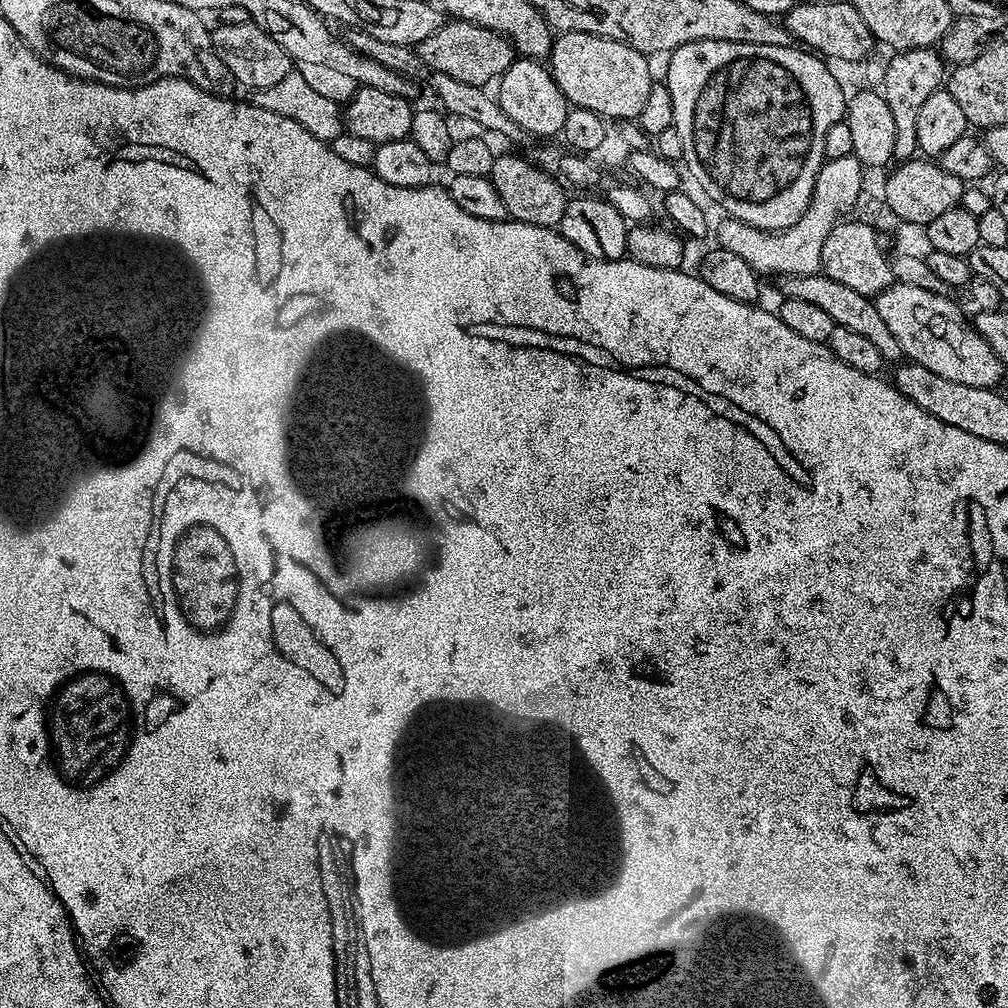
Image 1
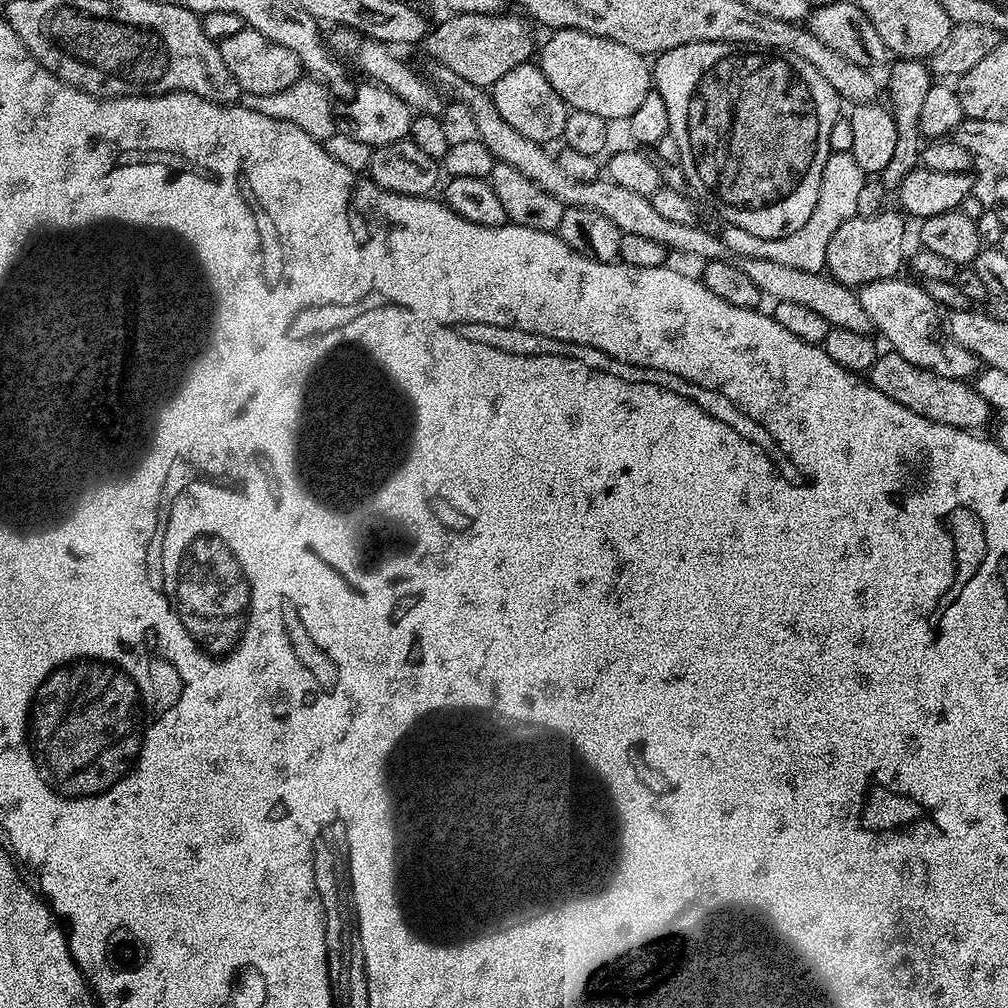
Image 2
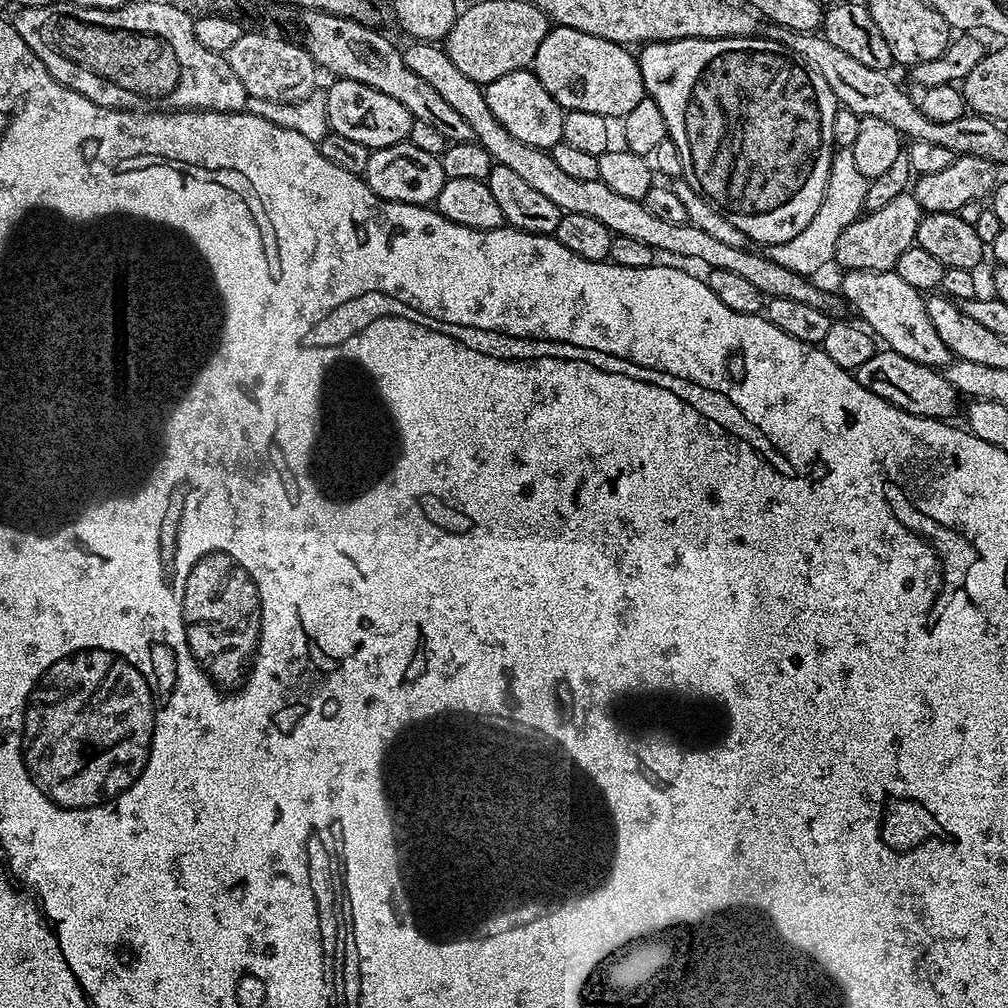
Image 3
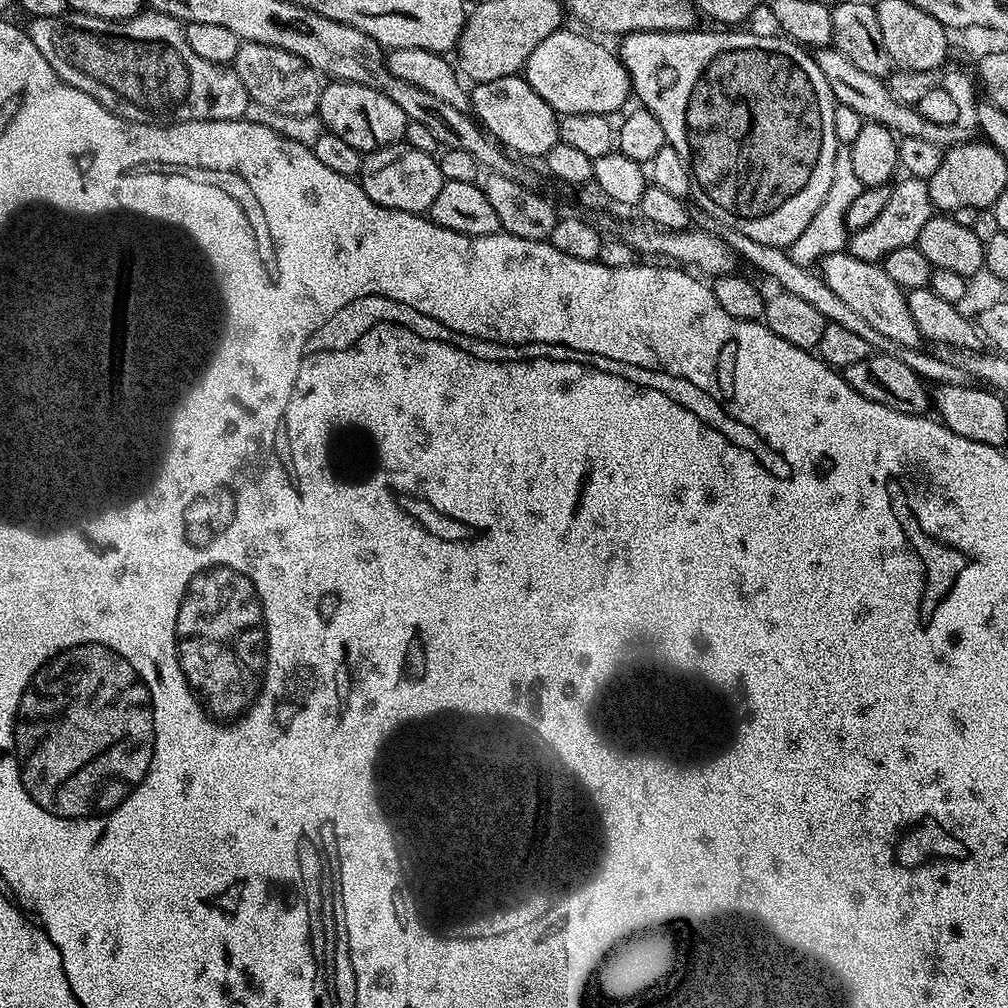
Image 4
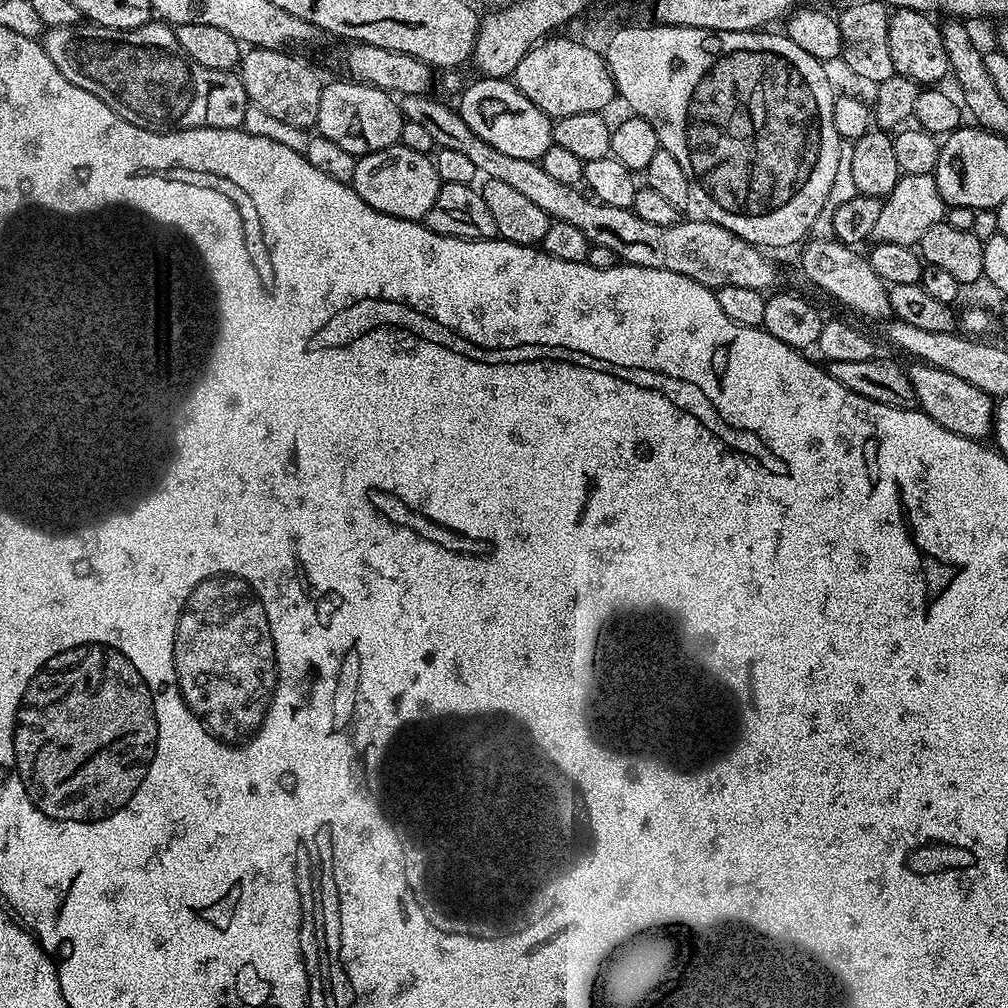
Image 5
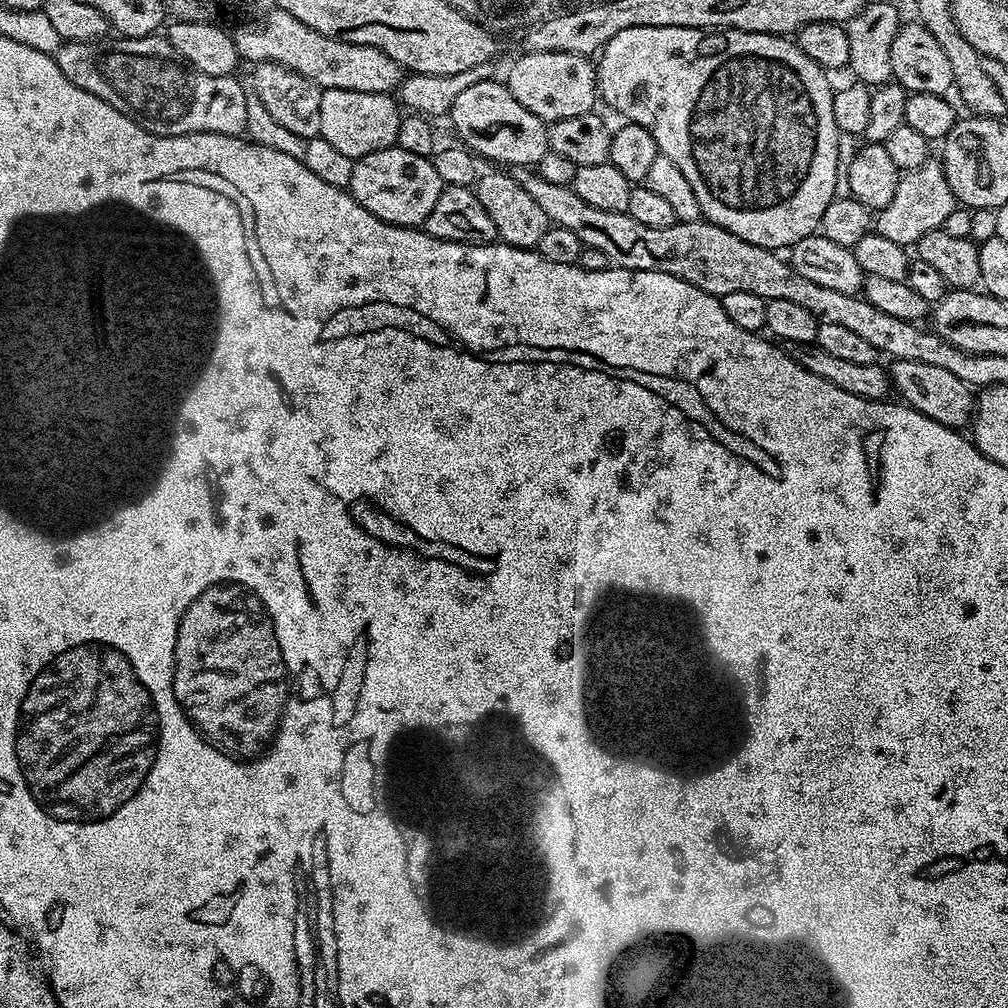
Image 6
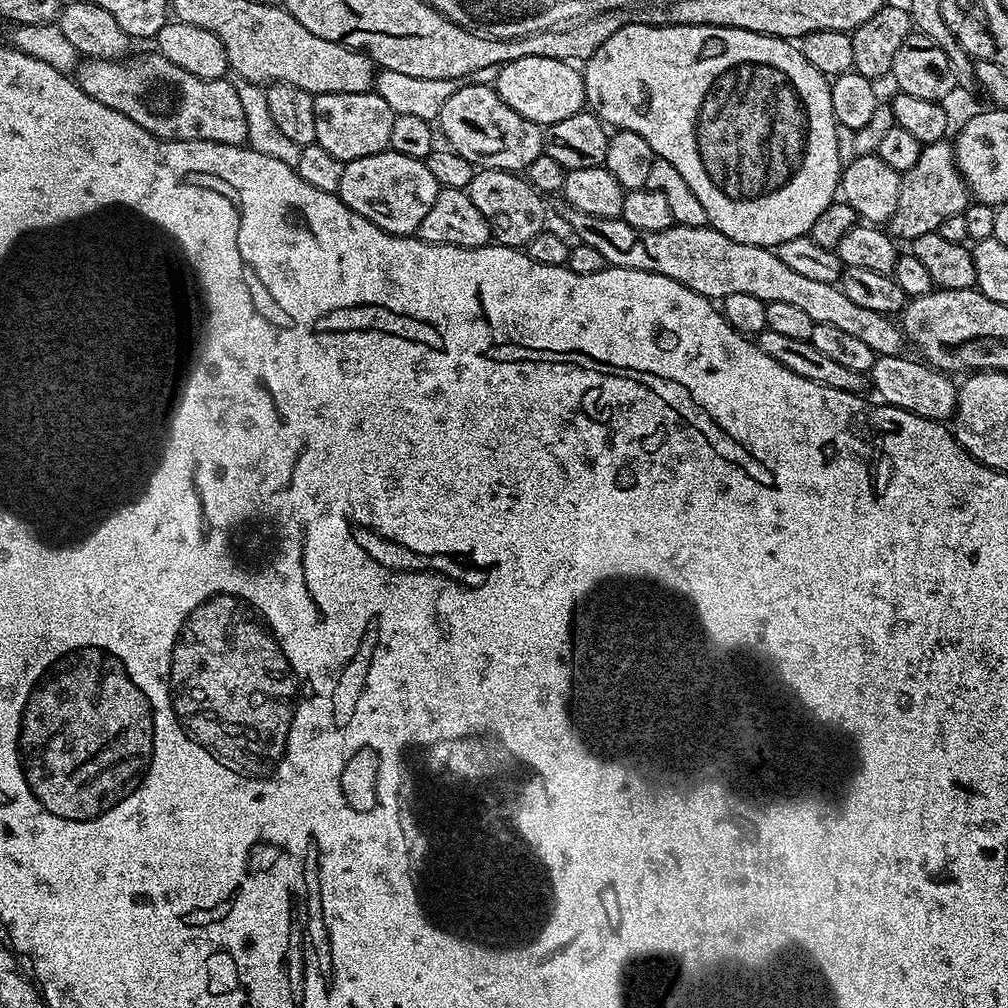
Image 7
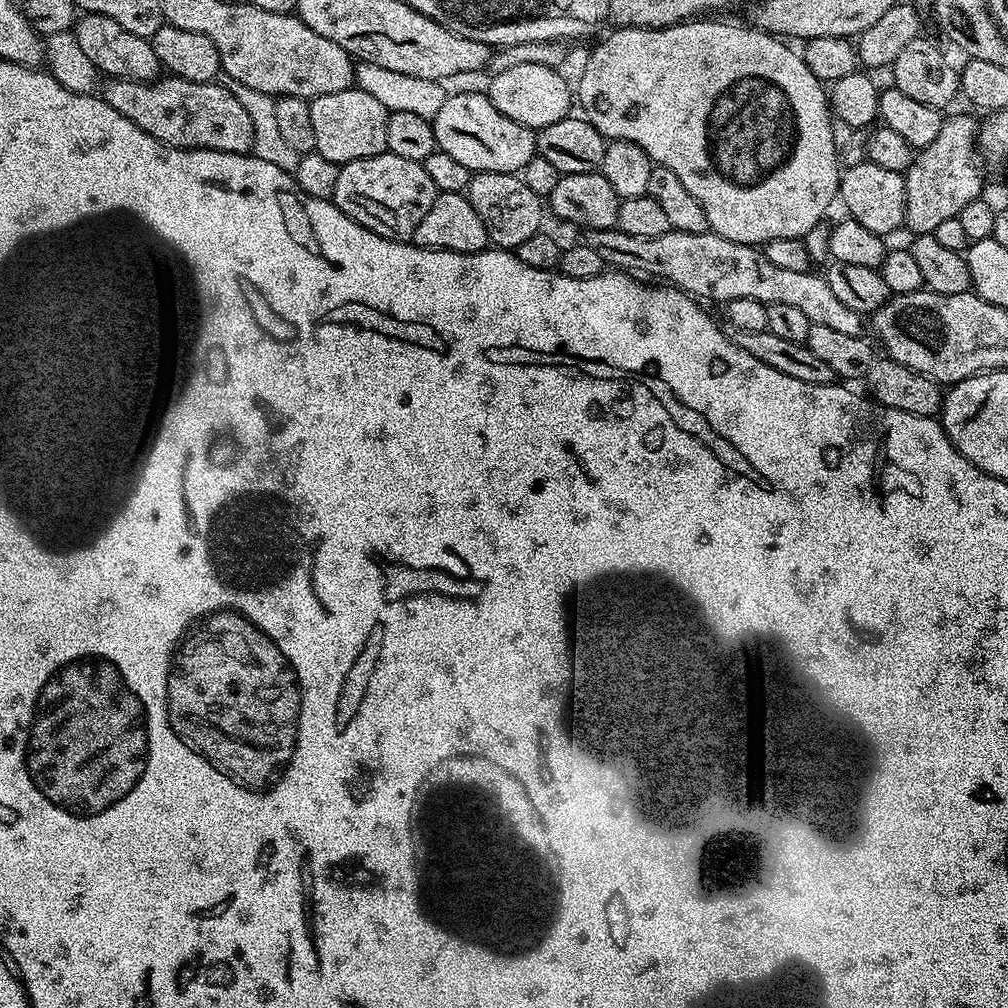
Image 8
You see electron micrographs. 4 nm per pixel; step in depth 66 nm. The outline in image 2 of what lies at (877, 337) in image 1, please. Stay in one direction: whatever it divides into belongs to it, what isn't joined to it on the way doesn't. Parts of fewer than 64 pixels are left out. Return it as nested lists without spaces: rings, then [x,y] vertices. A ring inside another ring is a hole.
[[[749,256],[743,257],[739,261],[739,266],[752,279],[754,286],[758,286],[761,297],[768,299],[769,296],[772,302],[795,302],[806,306],[809,310],[815,310],[821,318],[826,318],[828,325],[833,328],[854,330],[857,334],[869,334],[873,331],[870,314],[866,314],[866,310],[862,308],[859,295],[845,284],[839,284],[837,280],[827,274],[810,270],[794,270],[794,266],[782,266],[782,262],[770,262],[770,258],[750,258]]]

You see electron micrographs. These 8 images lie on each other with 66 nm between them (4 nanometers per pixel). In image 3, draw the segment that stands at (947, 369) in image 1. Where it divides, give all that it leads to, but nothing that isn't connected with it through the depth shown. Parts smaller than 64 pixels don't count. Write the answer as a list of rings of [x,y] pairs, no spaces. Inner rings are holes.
[[[858,270],[844,272],[838,292],[841,297],[861,316],[859,319],[881,341],[884,340],[891,351],[906,354],[914,362],[922,362],[926,366],[940,370],[953,362],[954,357],[946,342],[938,338],[934,324],[930,322],[928,305],[925,297],[914,286],[902,282],[895,270],[890,272],[871,272]],[[852,303],[852,304],[851,304]],[[864,320],[865,321],[864,321]],[[884,339],[884,340],[883,340]]]

